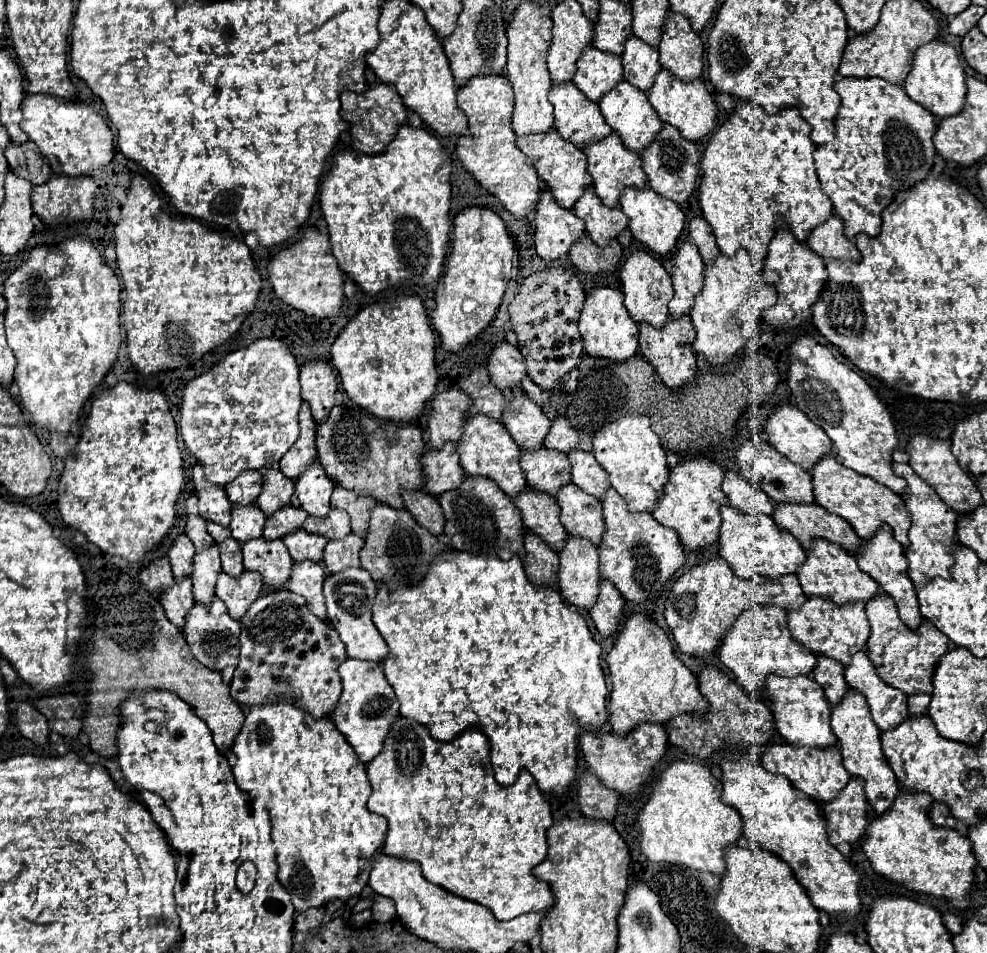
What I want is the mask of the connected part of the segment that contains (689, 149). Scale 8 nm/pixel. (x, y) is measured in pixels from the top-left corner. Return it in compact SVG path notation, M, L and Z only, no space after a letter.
M663 124L663 130L643 152L641 160L643 160L643 170L649 178L651 190L655 190L659 196L667 200L673 200L675 204L683 204L689 200L699 176L699 152L693 142L683 140L681 134L671 124Z

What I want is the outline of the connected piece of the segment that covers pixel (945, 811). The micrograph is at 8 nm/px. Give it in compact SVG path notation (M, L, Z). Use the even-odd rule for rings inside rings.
M933 804L931 808L929 808L929 816L931 816L931 822L935 824L935 826L947 826L949 824L949 808L945 806L945 804Z

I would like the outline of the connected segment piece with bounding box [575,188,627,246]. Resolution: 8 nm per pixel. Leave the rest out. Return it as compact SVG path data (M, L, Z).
M587 188L575 204L575 214L585 222L587 236L597 246L607 246L617 240L621 230L627 228L627 218L619 208L607 208L595 196L593 188Z

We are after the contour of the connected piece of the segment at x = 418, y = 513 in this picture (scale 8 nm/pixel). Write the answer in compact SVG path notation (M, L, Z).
M403 492L401 496L403 496L405 508L415 516L415 520L423 528L427 528L433 536L443 534L443 526L445 526L443 510L433 496L423 492Z

